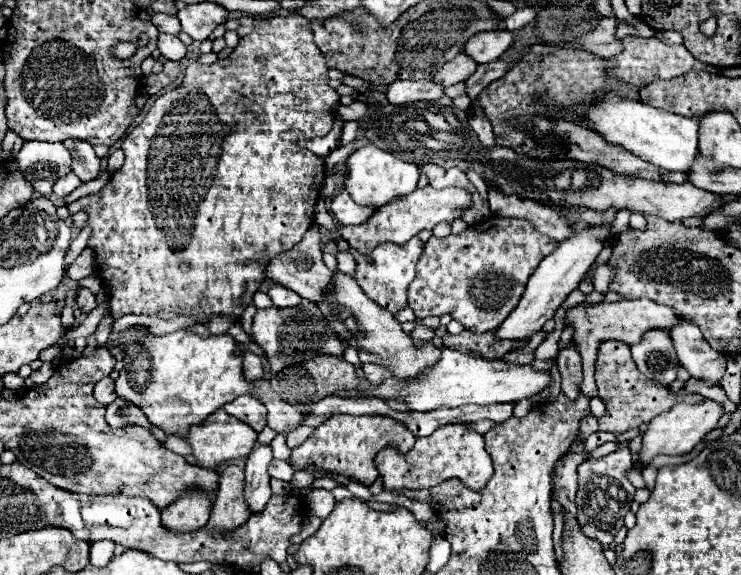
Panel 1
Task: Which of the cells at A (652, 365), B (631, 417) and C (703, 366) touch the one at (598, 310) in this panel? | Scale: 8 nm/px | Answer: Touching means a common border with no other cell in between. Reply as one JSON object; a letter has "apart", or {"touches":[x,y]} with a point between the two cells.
{"A":{"touches":[647,332]},"B":{"touches":[596,357]},"C":{"touches":[674,323]}}

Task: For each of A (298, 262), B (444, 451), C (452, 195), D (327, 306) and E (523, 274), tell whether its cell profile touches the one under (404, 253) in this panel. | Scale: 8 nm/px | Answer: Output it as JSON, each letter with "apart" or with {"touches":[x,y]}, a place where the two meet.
{"A":"apart","B":"apart","C":{"touches":[383,243]},"D":{"touches":[369,297]},"E":{"touches":[414,275]}}

